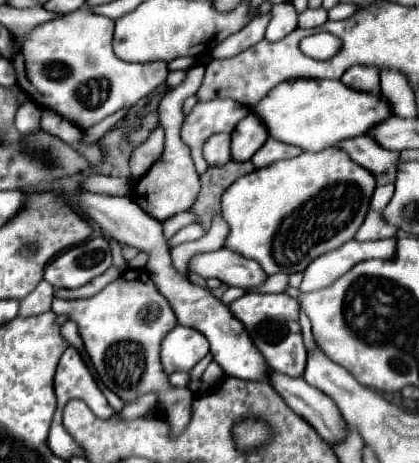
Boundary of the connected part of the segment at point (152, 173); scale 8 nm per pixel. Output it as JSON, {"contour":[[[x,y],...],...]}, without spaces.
{"contour":[[[195,64],[187,70],[185,80],[173,88],[169,94],[163,96],[161,104],[159,104],[159,116],[161,116],[161,126],[165,130],[165,152],[161,156],[161,160],[157,164],[151,166],[151,170],[137,180],[135,190],[131,194],[131,198],[153,218],[157,218],[159,222],[167,220],[173,214],[185,212],[191,208],[191,204],[195,202],[197,194],[199,194],[199,174],[195,172],[195,166],[191,162],[191,150],[187,150],[187,144],[181,140],[179,130],[183,124],[183,102],[195,94],[195,90],[199,90],[201,80],[205,74],[205,66],[203,64]]]}

